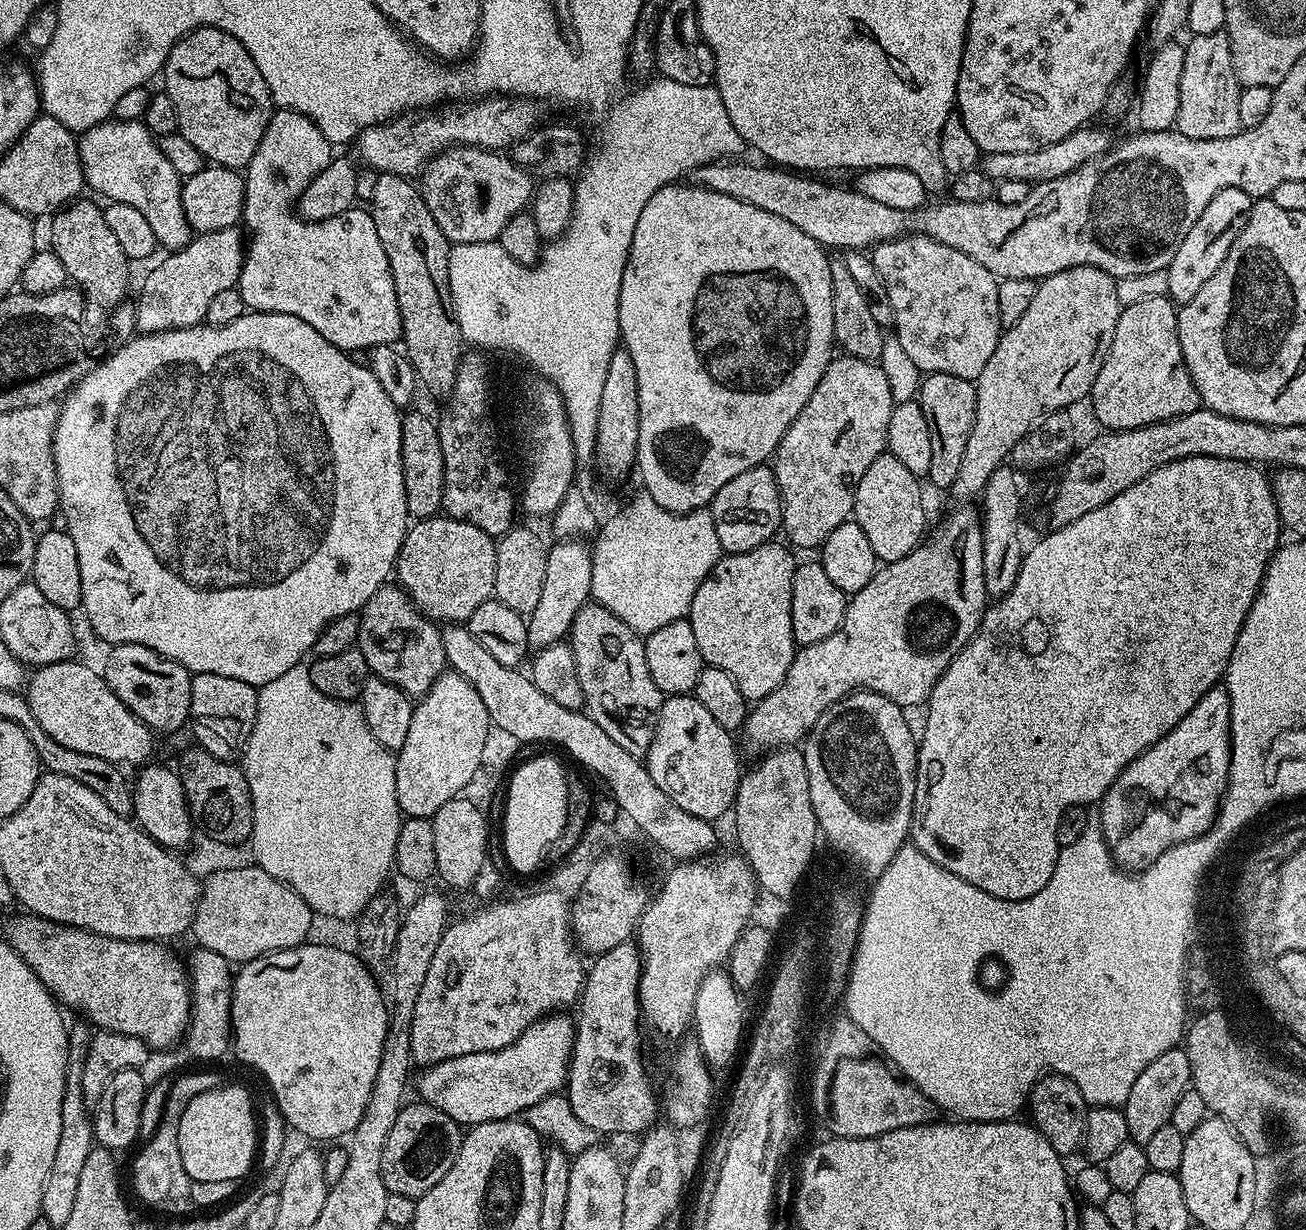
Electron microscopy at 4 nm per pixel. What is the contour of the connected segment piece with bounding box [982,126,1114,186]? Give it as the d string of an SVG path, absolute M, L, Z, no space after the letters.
M1096 126L1079 128L1074 134L1062 138L1062 142L1054 142L1050 146L1042 146L1038 150L1018 150L1017 152L994 152L985 155L982 169L993 182L1009 180L1010 182L1026 182L1033 186L1042 182L1050 182L1054 178L1062 178L1074 170L1078 170L1086 162L1098 158L1112 147L1114 140Z

